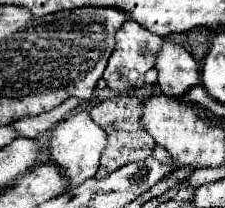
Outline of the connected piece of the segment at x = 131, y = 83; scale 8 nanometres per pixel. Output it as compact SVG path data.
M128 20L118 30L118 44L104 70L104 80L112 90L130 90L144 84L144 72L154 66L160 36Z

